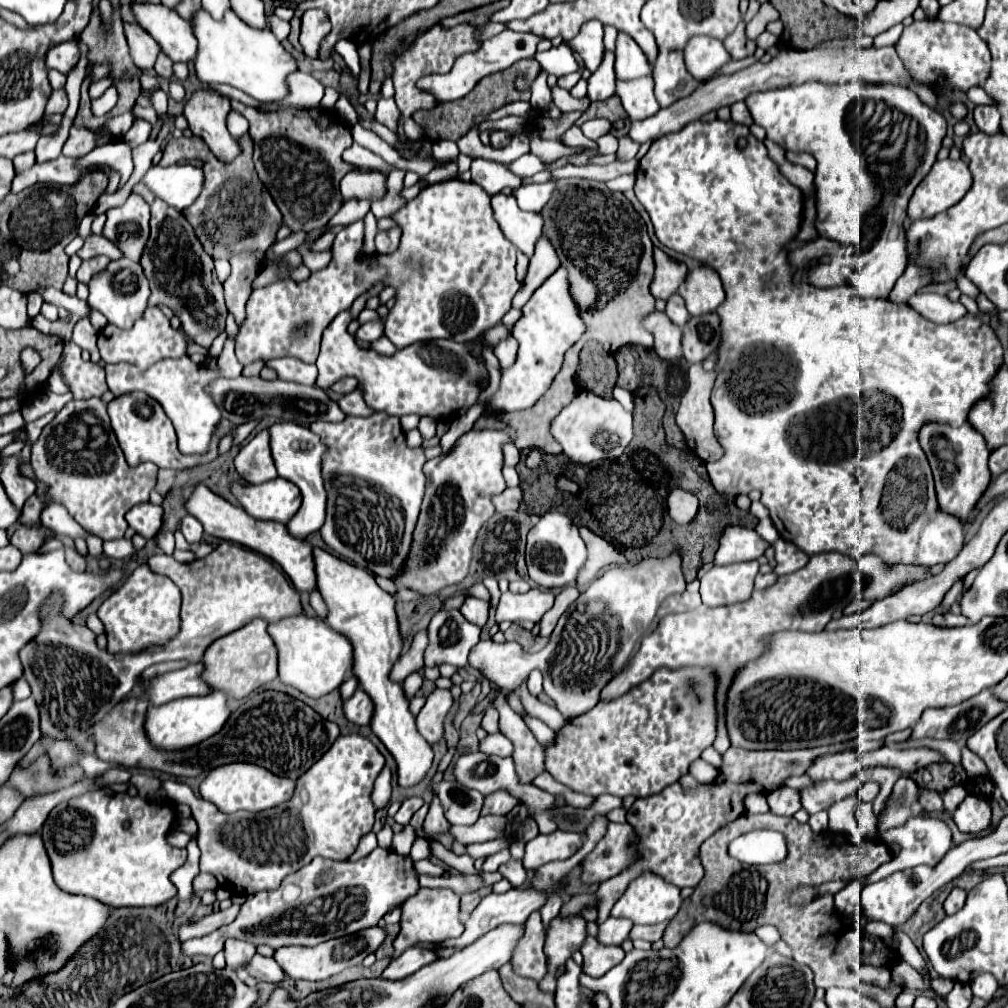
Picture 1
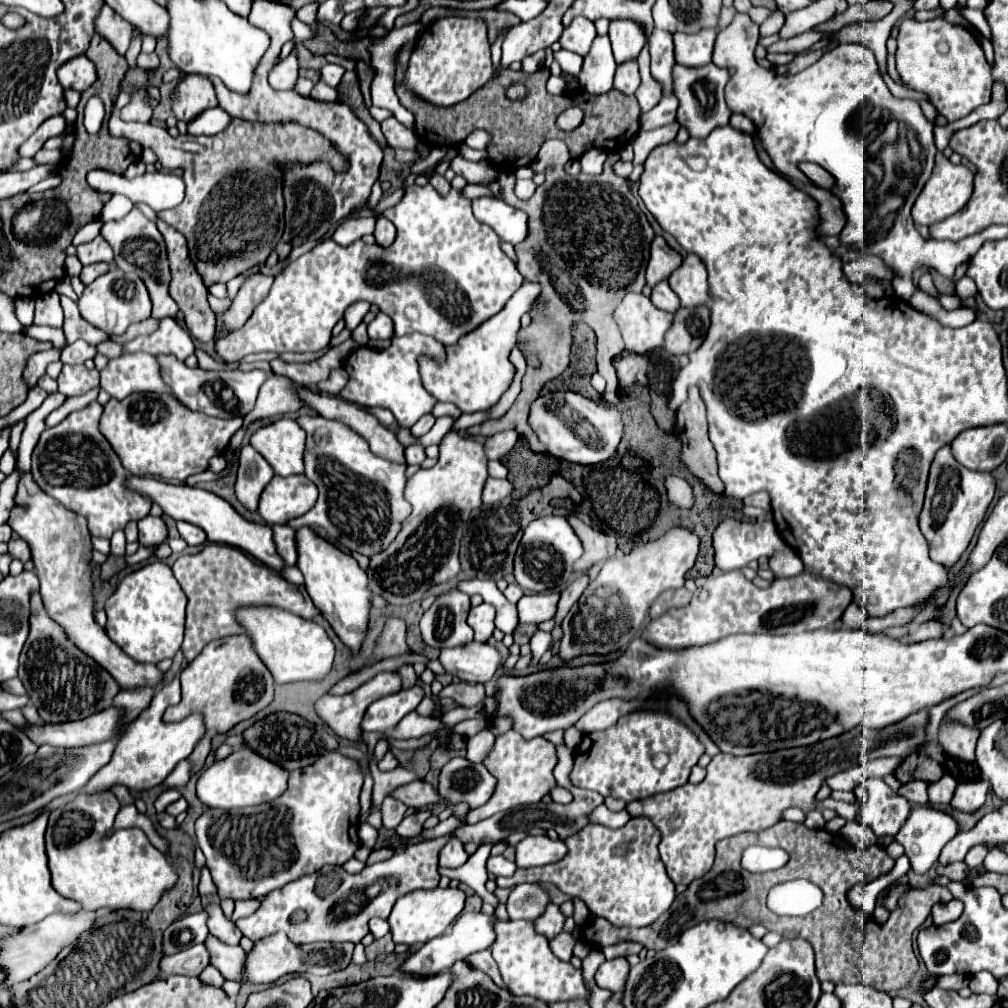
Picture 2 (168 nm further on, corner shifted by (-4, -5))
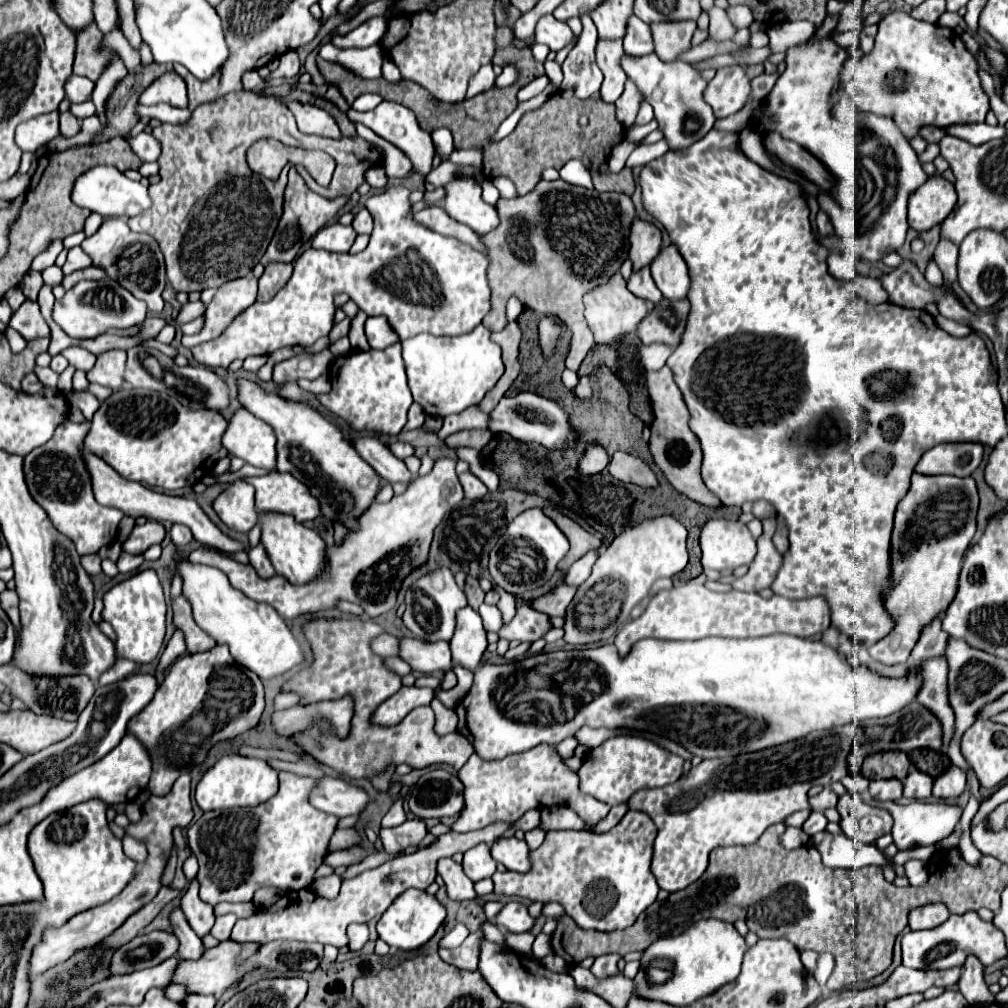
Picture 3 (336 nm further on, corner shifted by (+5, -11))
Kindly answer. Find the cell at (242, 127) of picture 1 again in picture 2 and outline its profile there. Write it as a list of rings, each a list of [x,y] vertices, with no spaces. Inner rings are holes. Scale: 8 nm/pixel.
[[[213,107],[203,111],[197,119],[193,119],[187,125],[187,131],[191,135],[217,135],[221,129],[229,127],[229,113],[225,113],[221,107]]]

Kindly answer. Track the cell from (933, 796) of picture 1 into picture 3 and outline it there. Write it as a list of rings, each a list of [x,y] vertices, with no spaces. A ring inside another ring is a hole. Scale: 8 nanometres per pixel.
[[[878,779],[870,781],[868,791],[878,801],[896,801],[902,797],[902,783],[898,779]]]

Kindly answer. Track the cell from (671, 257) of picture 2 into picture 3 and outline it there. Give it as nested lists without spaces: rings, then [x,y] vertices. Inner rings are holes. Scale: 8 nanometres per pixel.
[[[634,219],[630,229],[630,249],[628,257],[634,263],[634,269],[650,265],[662,247],[662,233],[654,223]]]

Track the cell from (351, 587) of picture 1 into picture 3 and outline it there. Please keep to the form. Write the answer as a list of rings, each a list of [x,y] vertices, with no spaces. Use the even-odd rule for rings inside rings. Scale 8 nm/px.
[[[266,511],[266,515],[258,513],[258,525],[262,529],[260,543],[278,575],[286,577],[294,585],[302,585],[316,579],[316,573],[322,571],[326,561],[326,553],[324,553],[326,543],[314,529],[308,529],[302,523],[296,523],[292,515],[280,515],[272,511]]]

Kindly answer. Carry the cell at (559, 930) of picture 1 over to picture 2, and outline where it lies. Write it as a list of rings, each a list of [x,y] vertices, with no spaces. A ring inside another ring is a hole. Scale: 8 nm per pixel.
[[[549,903],[547,911],[545,911],[541,917],[537,917],[537,919],[535,919],[535,925],[537,925],[537,931],[539,931],[539,933],[543,933],[543,935],[551,941],[555,935],[563,933],[565,919],[567,919],[567,917],[561,913],[559,905]]]

